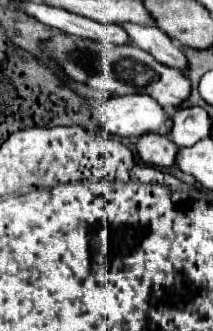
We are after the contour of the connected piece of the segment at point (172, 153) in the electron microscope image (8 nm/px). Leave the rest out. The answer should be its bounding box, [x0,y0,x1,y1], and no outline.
[138,135,178,167]

